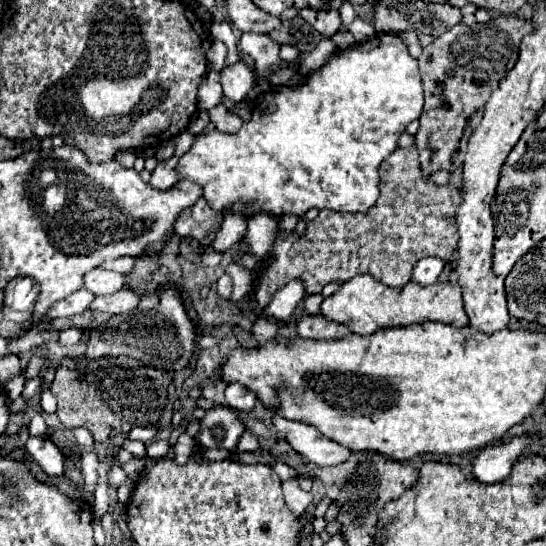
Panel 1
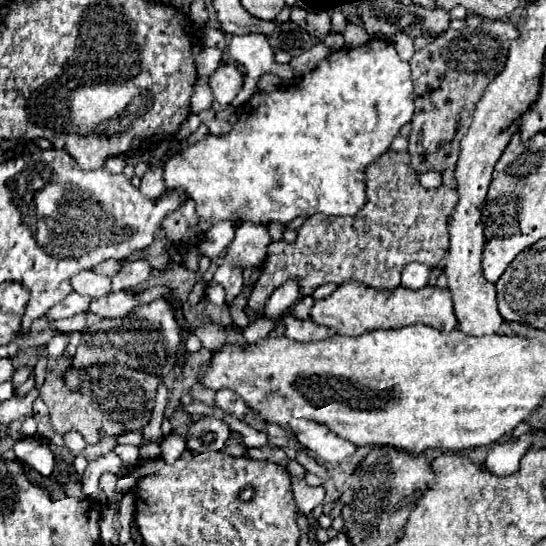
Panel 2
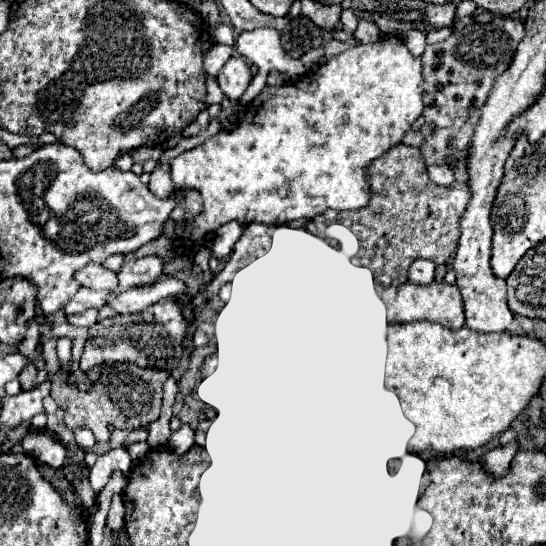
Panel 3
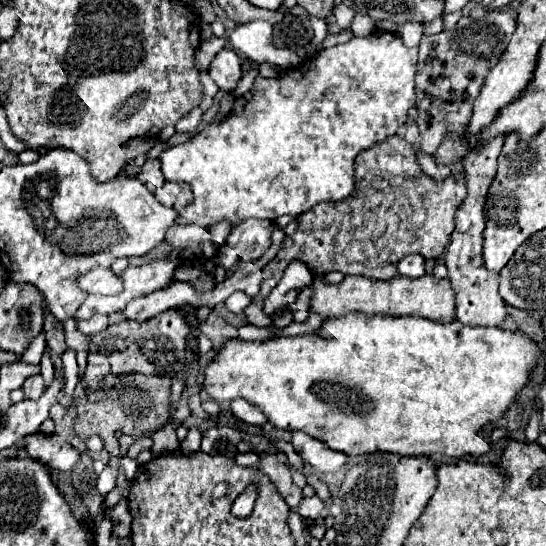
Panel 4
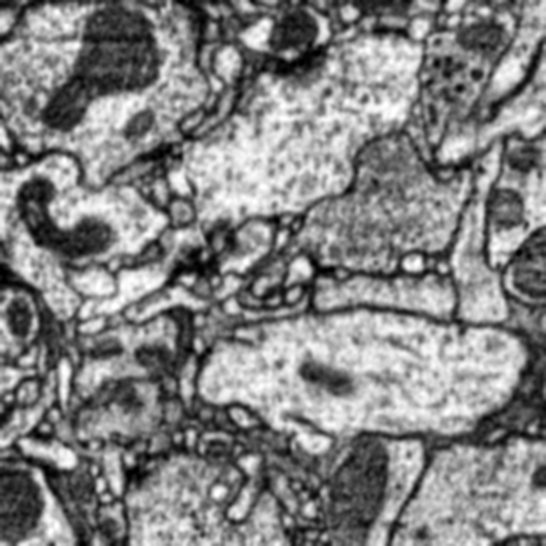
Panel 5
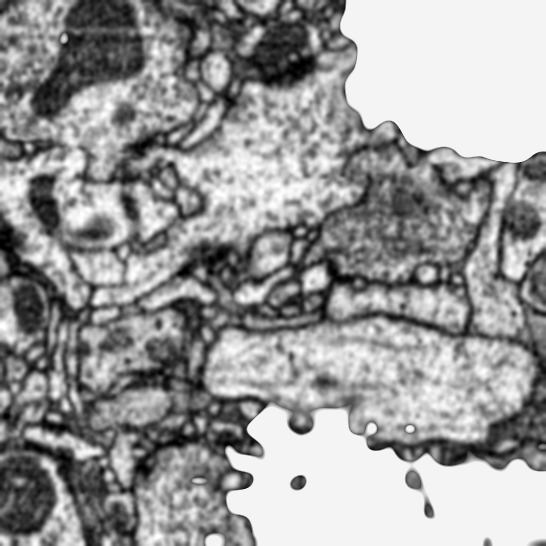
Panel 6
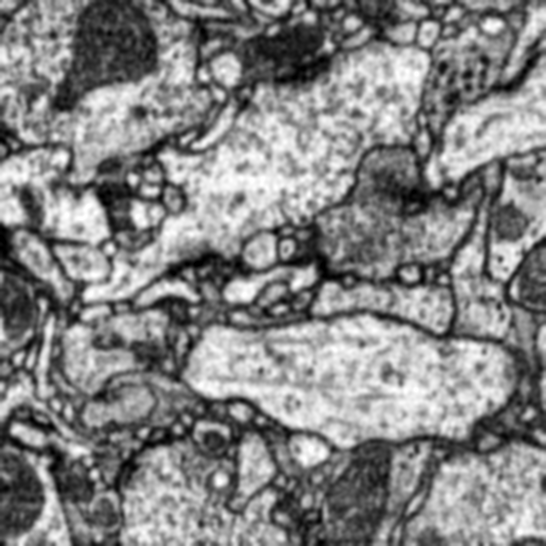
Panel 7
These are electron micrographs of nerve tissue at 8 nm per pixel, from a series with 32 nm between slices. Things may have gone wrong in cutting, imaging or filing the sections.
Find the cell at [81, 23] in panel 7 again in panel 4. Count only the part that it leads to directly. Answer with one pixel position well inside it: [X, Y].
[98, 64]

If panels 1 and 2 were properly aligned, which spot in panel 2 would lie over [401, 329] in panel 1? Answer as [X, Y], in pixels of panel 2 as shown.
[391, 333]

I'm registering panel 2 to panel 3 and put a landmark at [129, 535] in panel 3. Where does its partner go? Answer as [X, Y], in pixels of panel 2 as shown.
[139, 531]

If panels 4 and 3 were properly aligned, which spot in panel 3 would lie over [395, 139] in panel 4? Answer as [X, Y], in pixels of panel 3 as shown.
[402, 146]

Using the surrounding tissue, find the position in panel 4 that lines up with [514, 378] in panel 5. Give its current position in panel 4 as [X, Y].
[510, 381]

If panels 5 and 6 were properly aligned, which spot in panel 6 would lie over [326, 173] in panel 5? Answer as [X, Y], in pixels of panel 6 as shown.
[342, 184]

